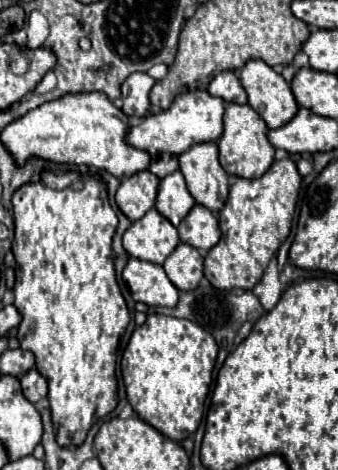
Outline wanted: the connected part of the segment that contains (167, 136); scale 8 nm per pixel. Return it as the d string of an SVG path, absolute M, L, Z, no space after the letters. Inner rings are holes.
M195 89L177 95L169 109L155 115L147 115L137 125L131 125L125 135L125 141L131 147L147 151L151 157L159 153L181 155L193 143L217 141L221 133L223 133L223 101L219 97L211 97L205 89Z

